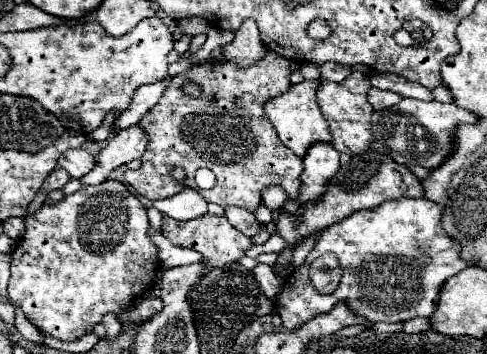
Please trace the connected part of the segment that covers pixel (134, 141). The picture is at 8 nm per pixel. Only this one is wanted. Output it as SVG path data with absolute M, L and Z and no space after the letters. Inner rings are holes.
M140 123L130 125L128 129L122 129L102 149L94 171L90 171L88 175L84 175L80 179L82 185L100 185L102 181L106 181L106 177L112 169L116 169L124 163L130 163L134 159L142 159L146 145L148 145L148 137Z

